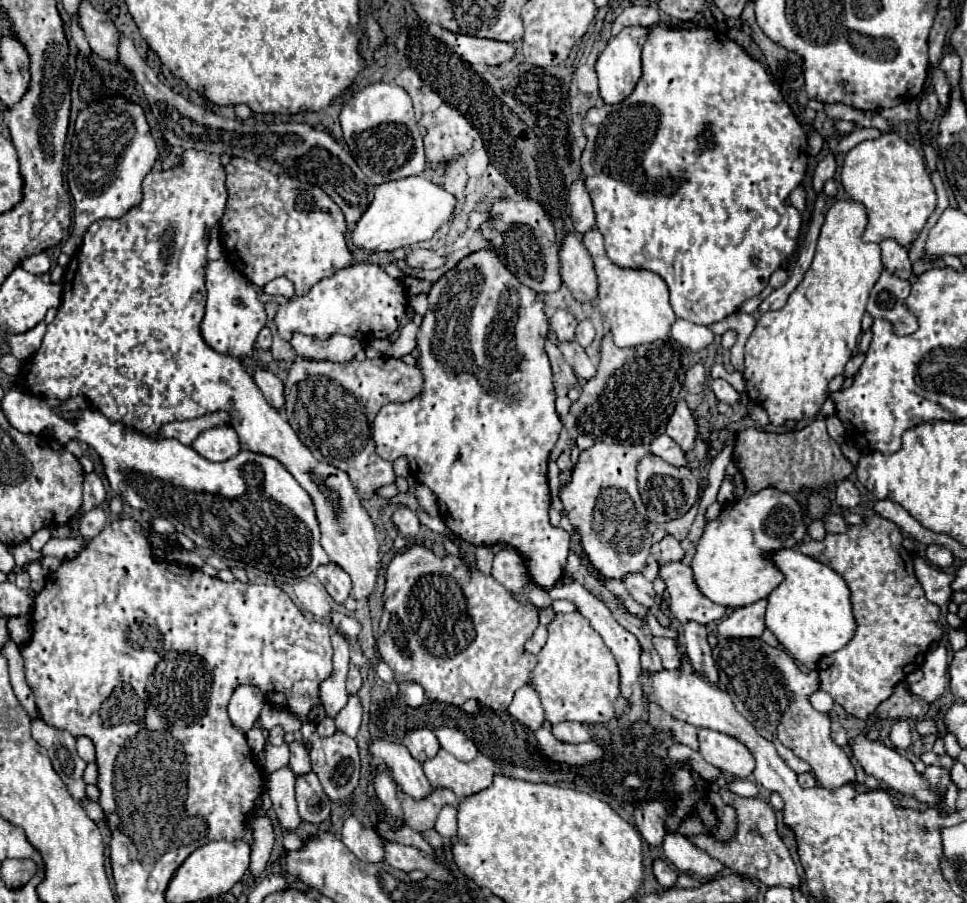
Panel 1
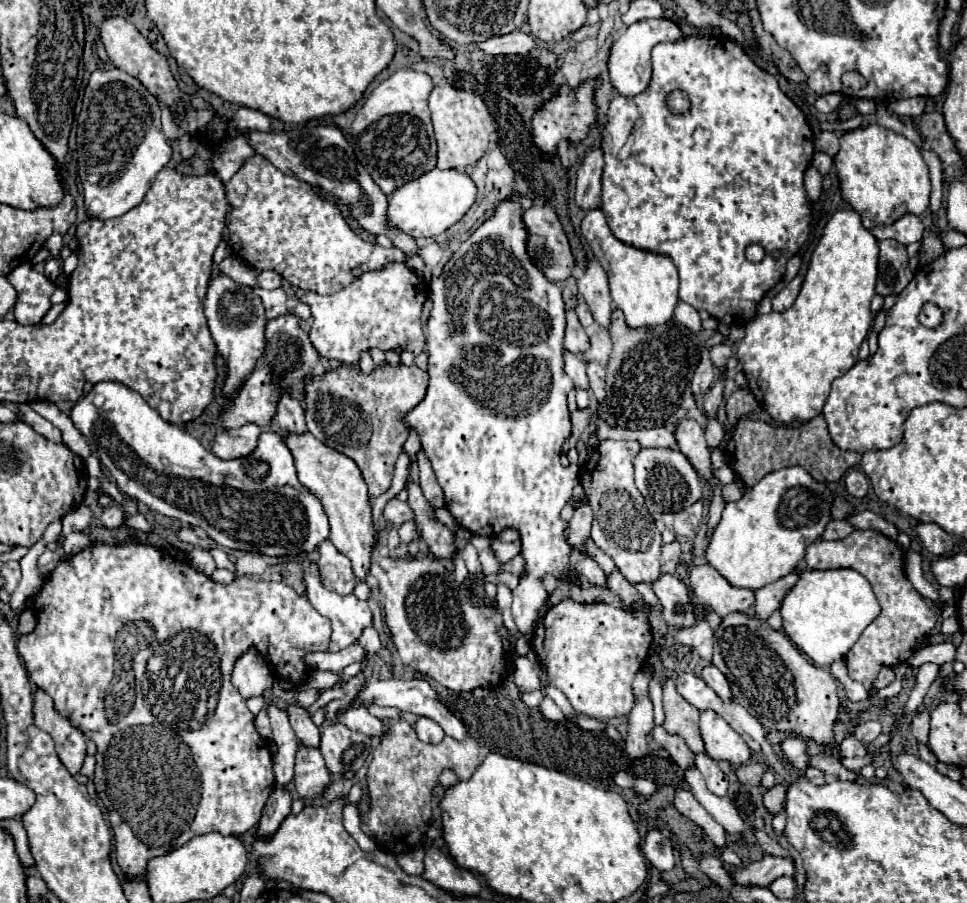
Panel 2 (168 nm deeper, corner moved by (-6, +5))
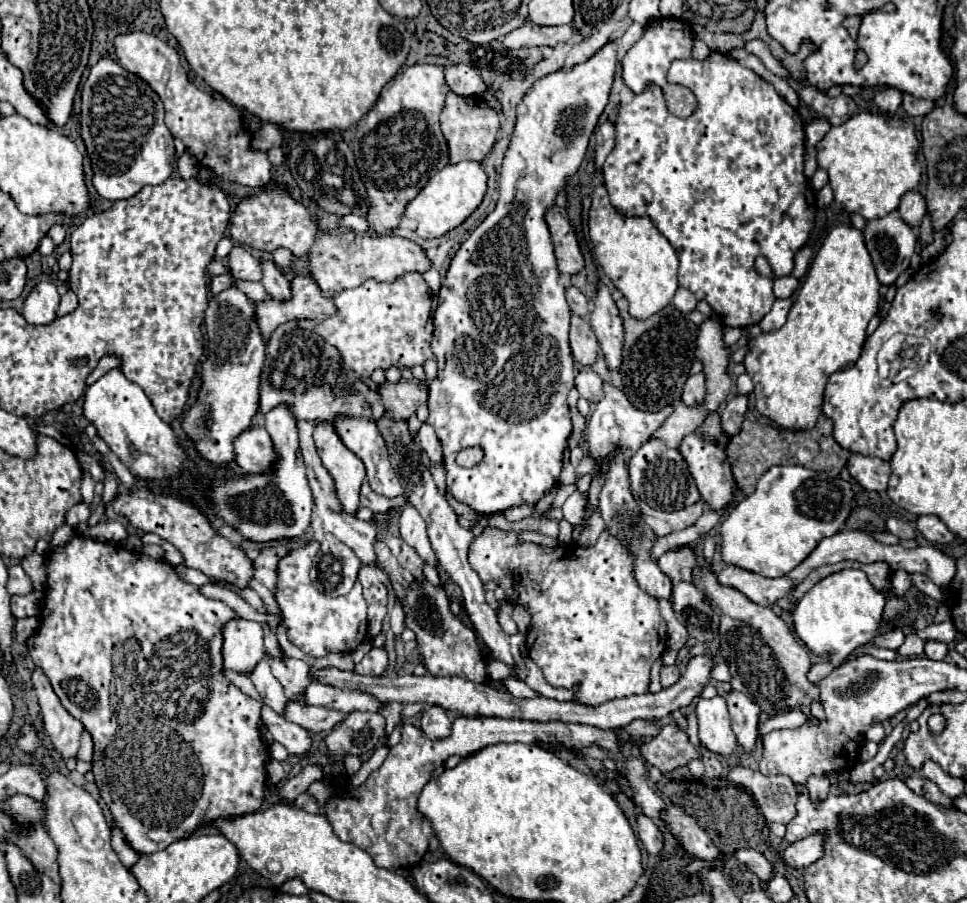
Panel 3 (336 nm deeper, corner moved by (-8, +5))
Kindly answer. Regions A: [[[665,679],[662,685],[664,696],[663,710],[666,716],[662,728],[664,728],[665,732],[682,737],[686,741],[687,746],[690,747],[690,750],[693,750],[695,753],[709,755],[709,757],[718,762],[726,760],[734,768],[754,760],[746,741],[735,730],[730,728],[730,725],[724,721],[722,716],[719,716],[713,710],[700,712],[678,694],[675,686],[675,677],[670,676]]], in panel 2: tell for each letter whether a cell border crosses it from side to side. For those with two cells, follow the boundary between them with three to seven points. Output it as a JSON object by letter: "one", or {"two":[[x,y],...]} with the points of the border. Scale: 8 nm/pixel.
{"A":{"two":[[701,712],[698,715],[698,726],[707,754]]}}

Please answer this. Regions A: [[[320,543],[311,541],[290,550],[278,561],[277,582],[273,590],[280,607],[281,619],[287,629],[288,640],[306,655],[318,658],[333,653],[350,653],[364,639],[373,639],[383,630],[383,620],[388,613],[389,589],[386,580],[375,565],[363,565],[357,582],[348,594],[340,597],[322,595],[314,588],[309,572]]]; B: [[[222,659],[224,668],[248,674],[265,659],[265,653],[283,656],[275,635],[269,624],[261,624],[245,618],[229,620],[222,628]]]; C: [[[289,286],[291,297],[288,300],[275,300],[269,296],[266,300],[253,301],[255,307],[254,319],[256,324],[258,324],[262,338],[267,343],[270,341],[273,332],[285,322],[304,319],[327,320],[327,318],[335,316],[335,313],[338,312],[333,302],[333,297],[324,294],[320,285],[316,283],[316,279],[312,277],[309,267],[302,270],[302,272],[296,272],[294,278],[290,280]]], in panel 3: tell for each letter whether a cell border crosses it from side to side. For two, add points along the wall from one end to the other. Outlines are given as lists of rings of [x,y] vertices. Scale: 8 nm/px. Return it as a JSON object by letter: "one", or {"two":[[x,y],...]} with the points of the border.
{"A":{"two":[[357,581],[360,582],[363,598],[366,602],[366,634],[368,637]]},"B":{"two":[[261,625],[263,645],[266,652]]},"C":"one"}

